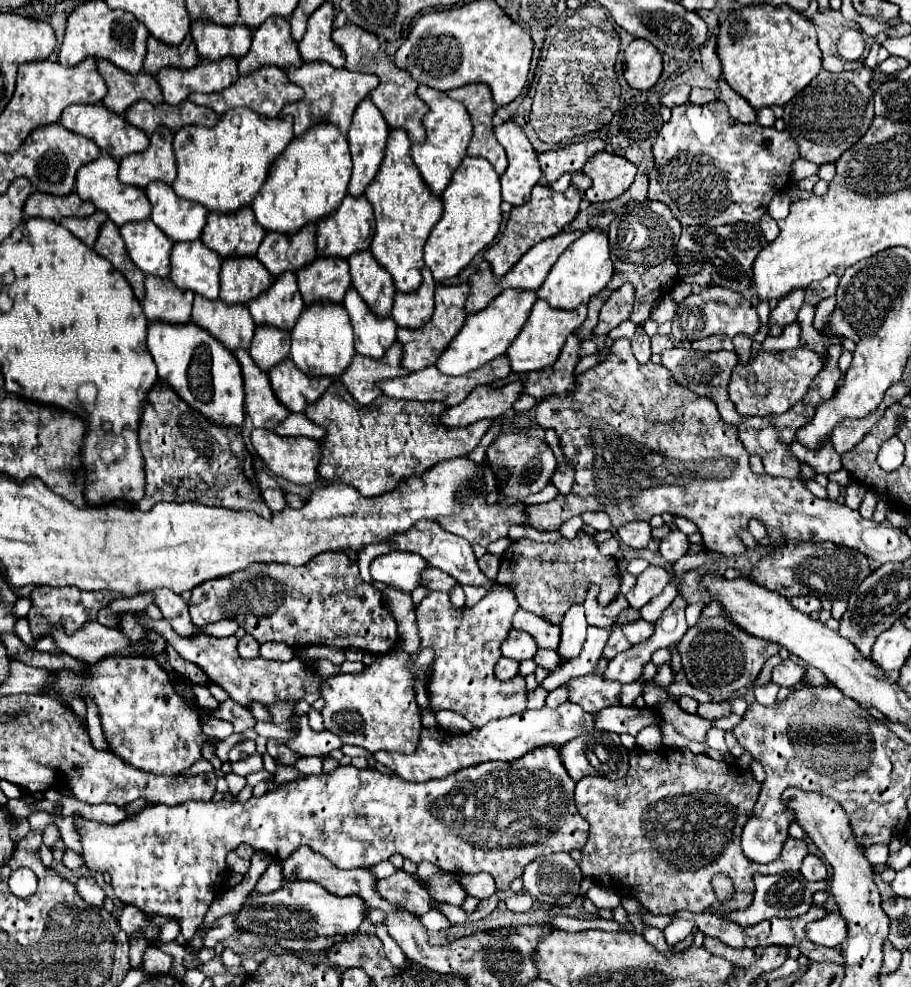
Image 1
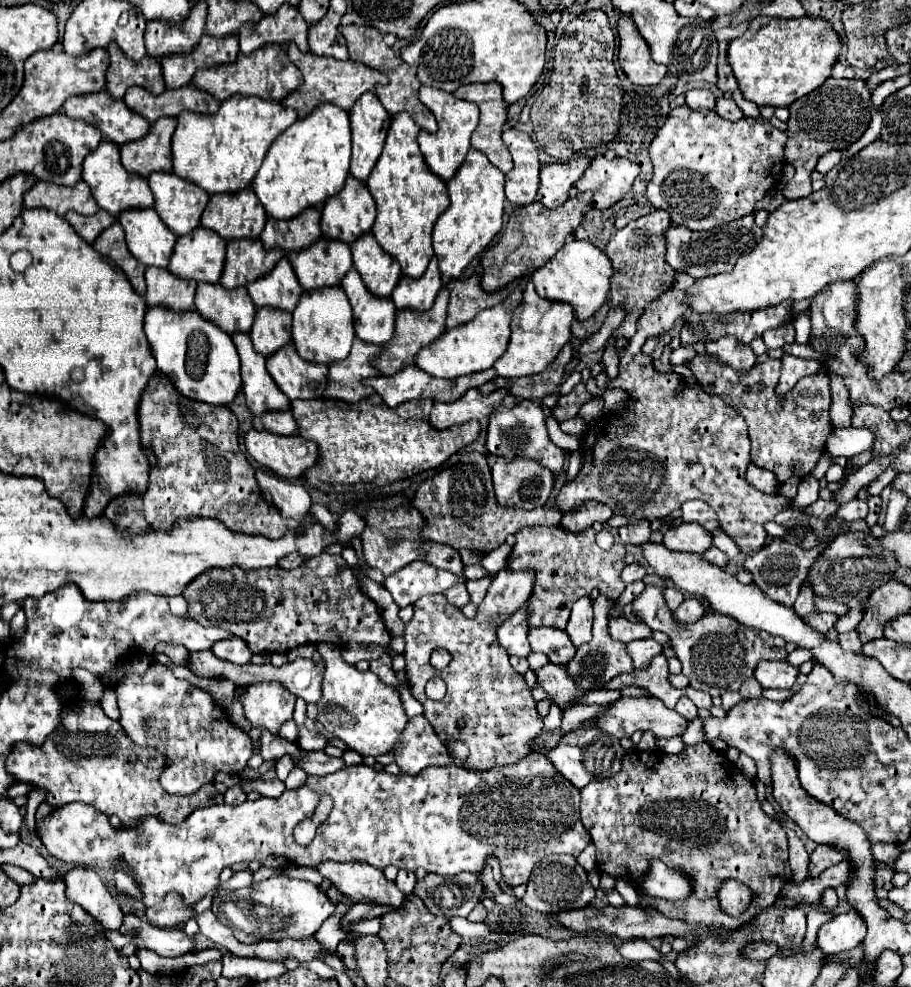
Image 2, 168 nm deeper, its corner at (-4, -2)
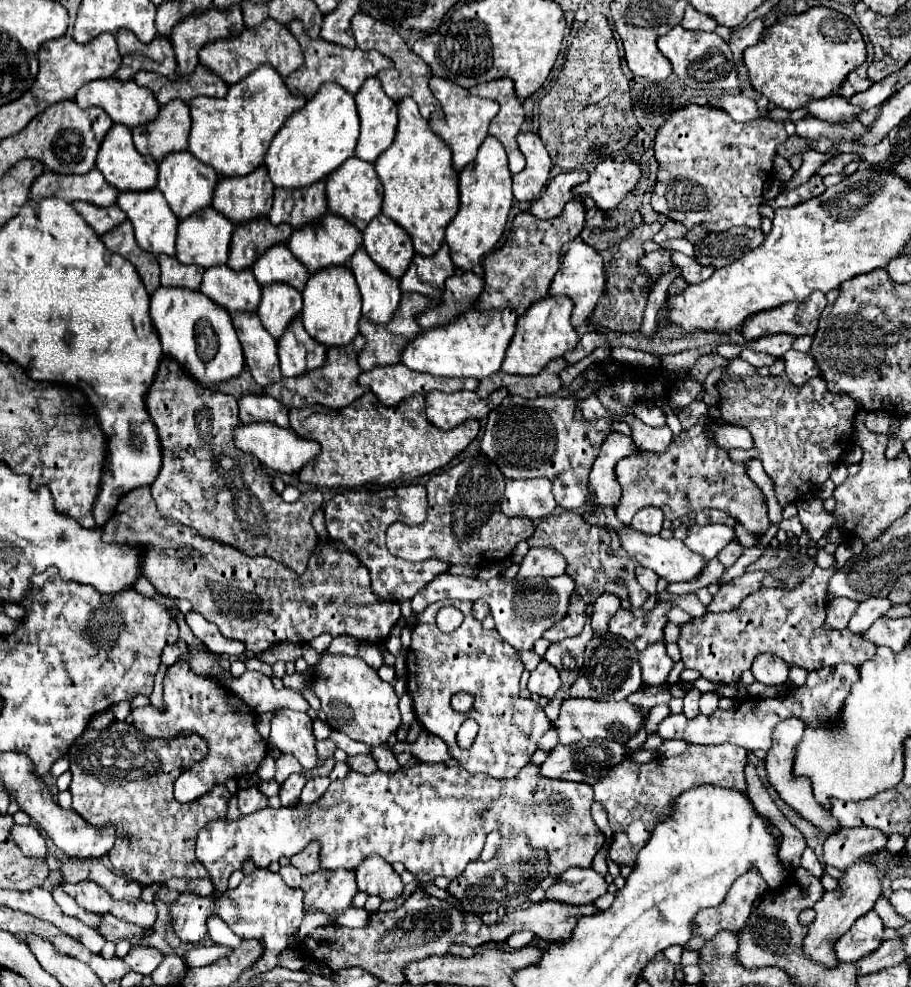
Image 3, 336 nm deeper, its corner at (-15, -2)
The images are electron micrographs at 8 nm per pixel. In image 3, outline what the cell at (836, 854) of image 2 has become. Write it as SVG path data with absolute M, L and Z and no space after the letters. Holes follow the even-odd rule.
M871 827L841 829L835 835L829 835L823 845L823 861L835 869L847 869L857 859L881 851L887 843L887 837Z

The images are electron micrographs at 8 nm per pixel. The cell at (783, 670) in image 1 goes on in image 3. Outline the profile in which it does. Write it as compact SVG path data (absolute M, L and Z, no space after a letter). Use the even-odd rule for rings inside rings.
M763 653L755 657L751 667L755 679L763 685L783 685L789 677L789 665L771 653Z

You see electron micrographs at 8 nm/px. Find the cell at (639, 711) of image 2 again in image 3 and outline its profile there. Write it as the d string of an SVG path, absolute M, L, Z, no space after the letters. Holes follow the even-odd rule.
M565 699L561 705L559 719L555 727L559 729L559 743L569 745L581 739L613 739L625 745L645 723L645 713L641 707L627 701L595 701L595 699Z

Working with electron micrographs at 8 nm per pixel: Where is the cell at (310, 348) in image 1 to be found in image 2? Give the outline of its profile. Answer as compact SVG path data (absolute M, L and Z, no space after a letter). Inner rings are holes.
M320 289L320 293L302 293L296 309L292 311L292 317L292 341L302 359L328 365L348 357L354 339L354 319L344 289Z

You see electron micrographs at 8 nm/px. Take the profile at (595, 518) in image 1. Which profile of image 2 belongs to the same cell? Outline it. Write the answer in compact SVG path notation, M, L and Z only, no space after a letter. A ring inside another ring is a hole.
M586 501L582 503L578 509L568 511L562 515L560 525L572 533L580 533L584 529L588 529L592 523L600 521L606 523L612 517L612 509L600 501Z

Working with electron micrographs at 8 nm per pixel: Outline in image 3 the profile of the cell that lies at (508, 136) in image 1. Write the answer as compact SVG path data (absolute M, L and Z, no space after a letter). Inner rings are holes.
M519 133L517 143L527 165L521 173L513 175L513 195L517 201L535 201L547 185L553 163L537 133Z

